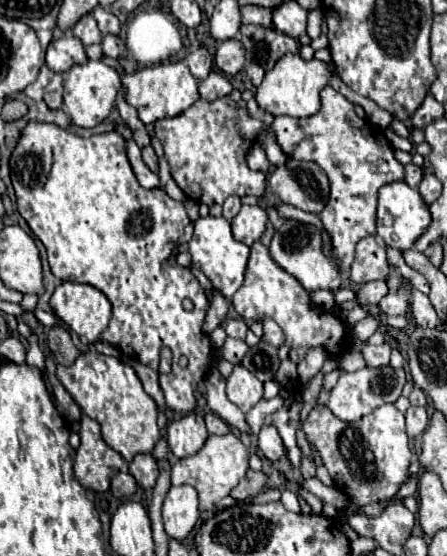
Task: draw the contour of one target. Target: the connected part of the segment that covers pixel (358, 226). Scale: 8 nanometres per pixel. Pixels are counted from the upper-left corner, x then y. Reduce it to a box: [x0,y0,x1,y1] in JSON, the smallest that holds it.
[271,86,405,270]

